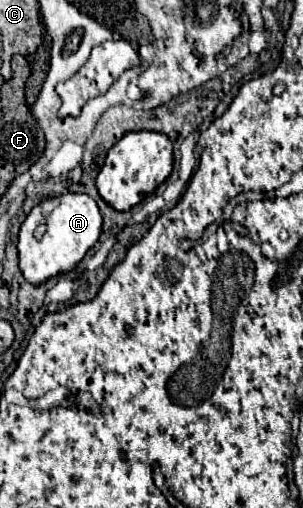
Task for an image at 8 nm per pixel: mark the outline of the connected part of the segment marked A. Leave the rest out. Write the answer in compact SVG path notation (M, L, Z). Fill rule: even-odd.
M67 193L65 201L55 205L55 209L49 213L45 235L41 239L35 239L33 233L41 219L43 219L41 205L35 205L27 215L27 219L21 223L21 231L19 231L19 245L17 245L19 267L23 277L31 285L41 285L61 273L73 271L81 263L85 253L99 241L101 225L103 225L103 217L99 213L97 203L85 193Z

